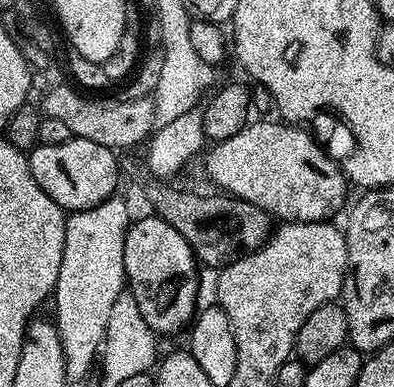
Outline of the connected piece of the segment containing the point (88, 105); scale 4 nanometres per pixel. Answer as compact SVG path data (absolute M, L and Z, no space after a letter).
M68 85L51 88L39 101L39 107L43 115L64 122L74 138L91 140L119 151L121 147L142 144L150 136L155 125L155 105L150 98L125 100L122 97L101 97L105 95L92 97Z

